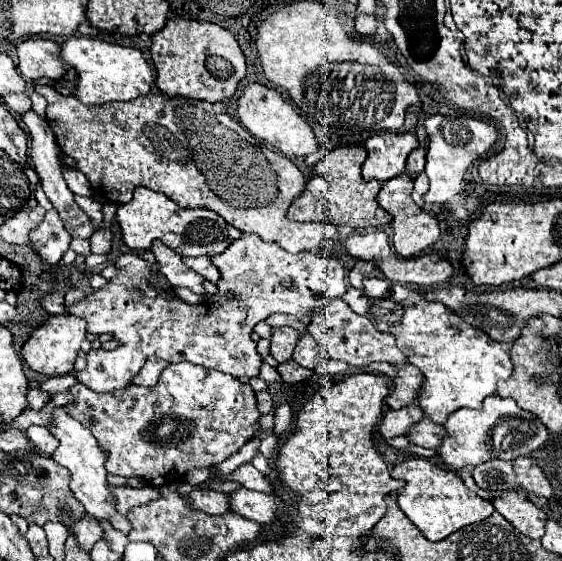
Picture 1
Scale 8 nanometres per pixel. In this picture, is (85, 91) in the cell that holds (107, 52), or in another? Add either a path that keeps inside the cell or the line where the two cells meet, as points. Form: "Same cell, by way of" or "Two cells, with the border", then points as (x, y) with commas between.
Same cell, by way of (102, 71), (89, 83)

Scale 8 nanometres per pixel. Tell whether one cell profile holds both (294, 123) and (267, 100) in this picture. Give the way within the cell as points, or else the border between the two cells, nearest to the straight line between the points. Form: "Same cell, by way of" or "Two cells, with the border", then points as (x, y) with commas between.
Same cell, by way of (282, 113)

